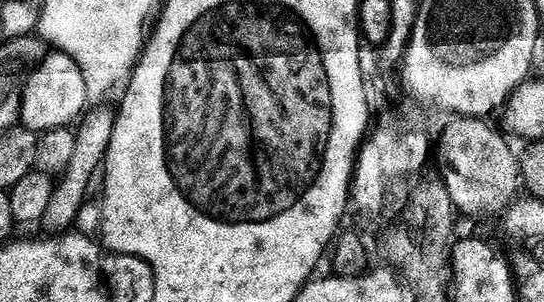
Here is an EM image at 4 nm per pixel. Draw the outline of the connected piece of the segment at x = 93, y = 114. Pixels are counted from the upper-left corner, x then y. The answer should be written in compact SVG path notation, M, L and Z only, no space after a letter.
M101 105L95 109L90 108L80 120L78 127L75 131L75 148L73 150L73 156L71 157L71 161L68 165L67 170L62 174L60 181L58 182L57 188L54 188L53 195L51 197L50 206L47 207L47 210L44 211L43 219L39 223L40 229L42 228L43 233L46 236L60 236L65 232L70 232L74 225L73 223L76 221L87 197L87 193L89 191L89 187L93 181L93 177L97 171L97 169L101 166L104 166L106 159L108 158L109 145L110 141L114 135L114 127L116 125L116 112L113 112L107 109L105 106Z

